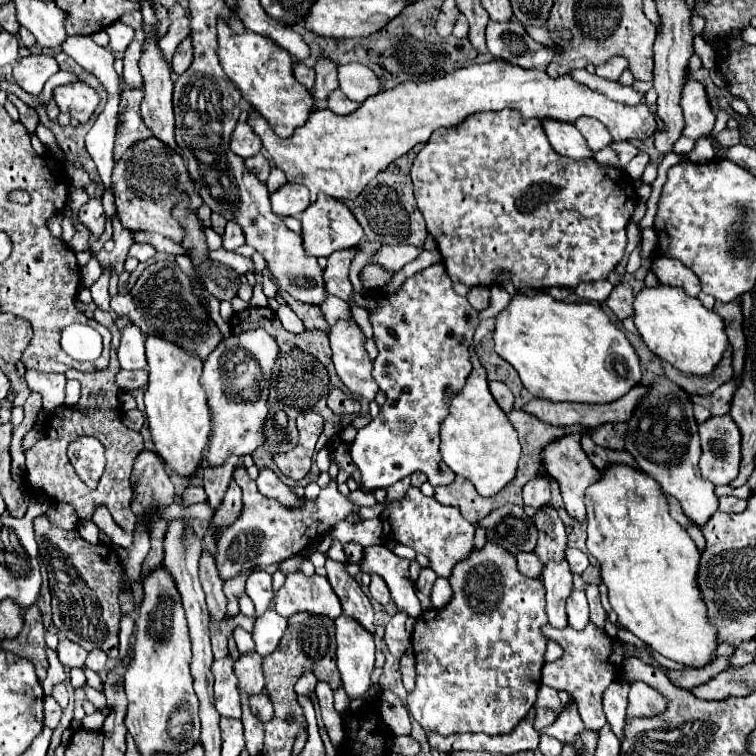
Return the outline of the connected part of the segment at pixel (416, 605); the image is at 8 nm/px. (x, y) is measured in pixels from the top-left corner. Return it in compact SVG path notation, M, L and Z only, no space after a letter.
M380 543L364 549L360 571L368 575L380 575L386 581L398 611L404 611L408 617L418 617L422 613L422 605L408 575L408 565L408 559L396 557L386 545Z

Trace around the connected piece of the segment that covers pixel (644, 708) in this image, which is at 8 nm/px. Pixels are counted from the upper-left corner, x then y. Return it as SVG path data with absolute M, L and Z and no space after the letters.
M630 683L630 695L628 695L628 709L626 717L656 717L664 713L668 703L664 701L664 695L656 689L652 689L646 683Z

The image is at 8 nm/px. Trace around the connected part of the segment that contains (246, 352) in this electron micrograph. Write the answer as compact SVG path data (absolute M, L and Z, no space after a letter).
M254 329L240 335L230 335L228 341L222 341L204 361L202 385L208 395L208 405L212 413L212 435L206 453L206 463L216 467L224 465L230 455L254 453L262 445L262 425L268 417L268 389L270 389L270 369L278 357L276 341L264 331Z

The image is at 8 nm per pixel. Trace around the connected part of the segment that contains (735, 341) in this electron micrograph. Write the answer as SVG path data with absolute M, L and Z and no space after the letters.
M738 301L730 303L716 303L714 311L724 319L724 329L728 335L728 343L732 345L732 367L734 367L734 379L740 377L742 365L744 365L744 333L742 333L742 313Z

